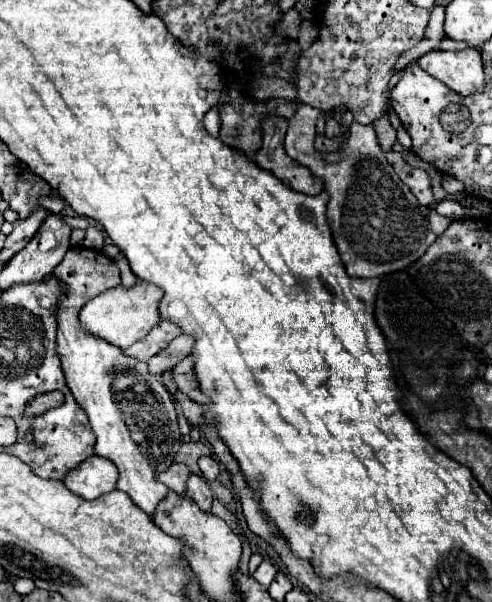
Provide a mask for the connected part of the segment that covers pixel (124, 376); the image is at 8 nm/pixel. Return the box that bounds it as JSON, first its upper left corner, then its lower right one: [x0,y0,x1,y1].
[54,246,182,516]

